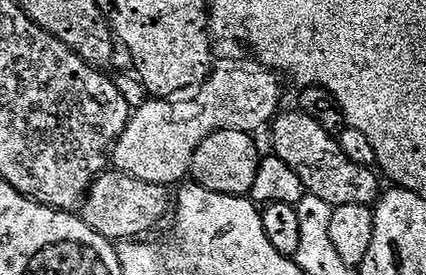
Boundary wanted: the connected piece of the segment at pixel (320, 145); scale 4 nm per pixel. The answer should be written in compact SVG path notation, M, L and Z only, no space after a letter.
M277 112L267 130L268 137L272 140L270 153L271 156L282 159L286 167L290 167L290 171L298 177L311 196L313 193L318 200L325 201L328 207L371 206L379 198L382 192L381 178L375 172L367 173L362 166L355 165L346 154L340 153L339 147L332 142L331 135L314 118L307 117L304 113L284 112Z

